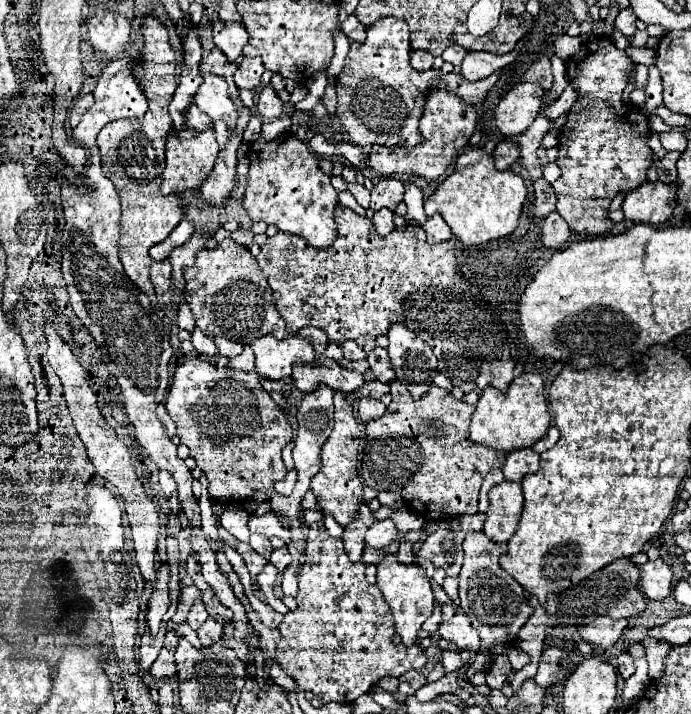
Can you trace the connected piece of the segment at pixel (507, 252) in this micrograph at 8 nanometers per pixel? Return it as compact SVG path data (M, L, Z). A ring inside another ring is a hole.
M339 204L339 234L333 248L317 252L309 248L309 244L305 244L305 240L301 240L299 236L277 232L261 246L257 262L273 290L275 306L285 318L289 334L295 334L303 326L315 326L329 336L329 342L341 344L345 340L353 340L363 346L367 338L387 334L389 324L403 322L433 348L439 360L439 372L445 374L453 382L453 386L461 388L465 394L481 394L487 386L505 392L515 378L513 348L517 348L519 338L517 296L525 290L525 284L533 278L533 272L537 272L533 266L529 266L529 256L533 260L537 236L535 226L537 224L531 212L523 212L519 218L519 226L513 234L481 246L469 246L469 270L467 274L459 274L455 262L455 238L441 244L429 244L425 240L425 230L417 224L407 224L403 228L395 228L387 236L379 236L367 218Z

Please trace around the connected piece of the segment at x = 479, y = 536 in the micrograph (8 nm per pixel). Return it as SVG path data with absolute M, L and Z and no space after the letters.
M469 532L463 540L465 562L459 574L459 606L469 616L473 628L479 630L481 648L489 652L493 644L515 644L519 628L527 622L533 608L527 604L525 590L501 566L499 556L507 544L489 540L483 532Z

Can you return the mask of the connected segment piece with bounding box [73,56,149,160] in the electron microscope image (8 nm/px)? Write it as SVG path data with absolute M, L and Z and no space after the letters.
M125 56L125 58L119 58L119 60L111 60L101 76L97 78L97 84L95 84L95 90L93 90L93 96L95 96L95 102L93 106L81 116L81 122L73 128L73 138L81 140L89 152L91 152L91 160L93 156L97 158L97 146L95 146L95 138L99 134L99 130L113 122L113 120L119 120L119 118L125 118L125 116L143 116L147 112L147 98L143 94L143 88L141 84L137 82L137 76L133 74L133 64L135 58L133 56Z

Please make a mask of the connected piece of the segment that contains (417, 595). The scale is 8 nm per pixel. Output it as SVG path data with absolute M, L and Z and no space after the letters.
M387 556L377 564L377 586L383 592L385 602L391 606L393 618L395 618L395 630L401 636L405 646L411 646L417 642L417 630L421 624L431 616L433 612L433 592L431 584L425 576L425 572L417 564L399 564L395 556Z

